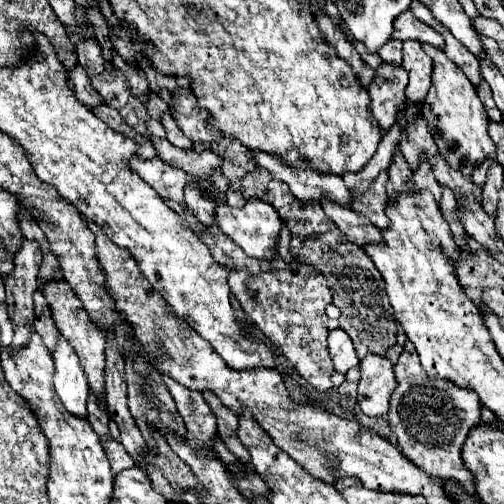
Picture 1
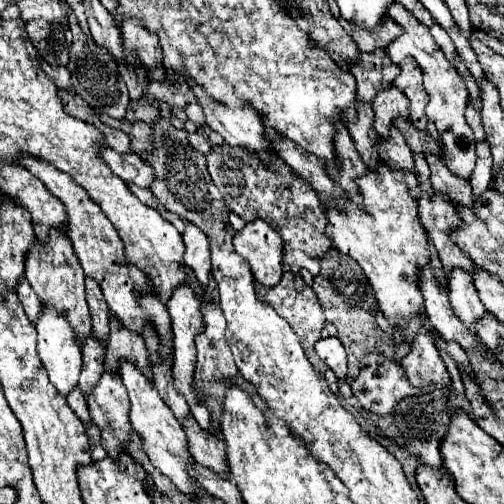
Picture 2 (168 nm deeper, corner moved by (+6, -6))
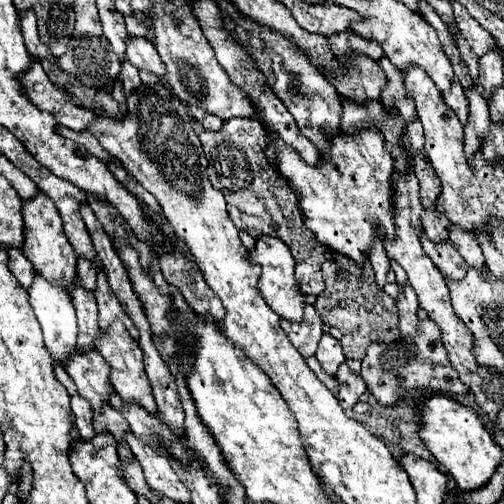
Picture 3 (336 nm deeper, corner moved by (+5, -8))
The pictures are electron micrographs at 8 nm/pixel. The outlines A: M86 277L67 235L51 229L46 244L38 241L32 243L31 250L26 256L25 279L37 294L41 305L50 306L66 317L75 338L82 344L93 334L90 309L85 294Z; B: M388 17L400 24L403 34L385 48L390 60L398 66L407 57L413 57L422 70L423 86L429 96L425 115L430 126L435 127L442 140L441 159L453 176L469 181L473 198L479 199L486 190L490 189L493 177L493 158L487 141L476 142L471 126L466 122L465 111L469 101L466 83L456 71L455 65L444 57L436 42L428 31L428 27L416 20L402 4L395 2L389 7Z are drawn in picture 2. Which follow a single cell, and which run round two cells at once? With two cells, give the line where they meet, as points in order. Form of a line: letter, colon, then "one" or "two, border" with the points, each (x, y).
A: one
B: two, border (477, 142), (475, 144), (476, 159), (468, 178), (469, 180)

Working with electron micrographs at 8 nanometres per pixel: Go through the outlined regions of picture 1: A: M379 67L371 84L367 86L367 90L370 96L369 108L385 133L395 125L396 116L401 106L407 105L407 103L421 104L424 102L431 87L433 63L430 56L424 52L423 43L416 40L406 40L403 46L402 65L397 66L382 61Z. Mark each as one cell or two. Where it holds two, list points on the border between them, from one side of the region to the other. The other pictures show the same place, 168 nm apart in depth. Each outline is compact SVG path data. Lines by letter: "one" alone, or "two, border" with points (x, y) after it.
A: two, border (402, 65), (408, 76), (404, 90), (407, 102)

